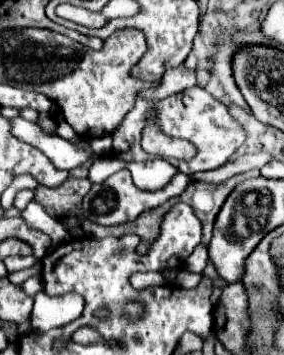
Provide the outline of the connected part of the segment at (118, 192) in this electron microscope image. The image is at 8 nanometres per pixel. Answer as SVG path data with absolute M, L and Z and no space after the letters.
M119 171L119 173L111 175L111 177L107 177L103 183L97 183L97 185L91 187L91 191L83 199L83 205L81 205L83 213L81 213L81 217L91 219L93 223L99 223L99 225L129 223L129 221L135 221L143 211L155 209L155 207L163 205L165 201L169 201L173 197L179 197L189 183L191 183L189 175L177 173L165 187L161 187L157 191L143 191L143 189L135 187L135 183L131 181L129 171Z

